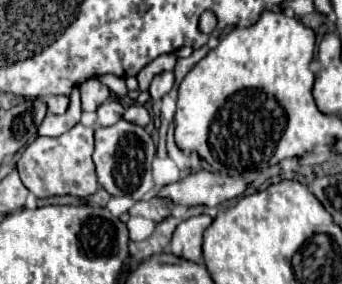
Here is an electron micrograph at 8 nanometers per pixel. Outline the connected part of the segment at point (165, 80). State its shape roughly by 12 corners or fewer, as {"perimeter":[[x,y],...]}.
{"perimeter":[[173,71],[157,75],[149,87],[151,101],[159,101],[175,83]]}

